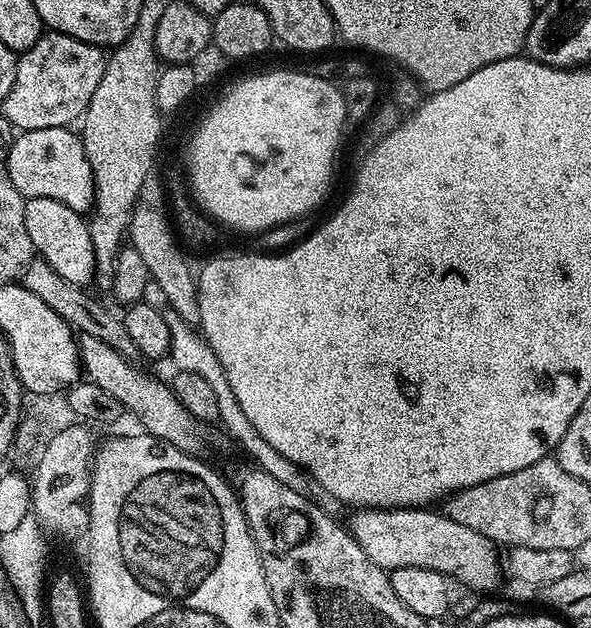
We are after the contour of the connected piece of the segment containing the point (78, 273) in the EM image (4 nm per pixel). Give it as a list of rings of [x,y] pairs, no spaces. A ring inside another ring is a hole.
[[[31,198],[25,203],[25,218],[27,235],[31,235],[31,243],[40,260],[55,267],[55,272],[63,275],[67,283],[89,287],[89,284],[95,281],[97,277],[95,247],[91,247],[89,223],[82,214],[76,213],[71,207],[56,199]]]

